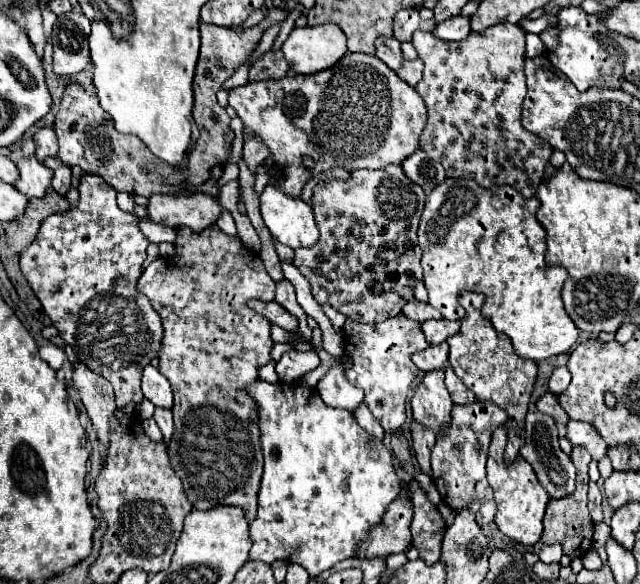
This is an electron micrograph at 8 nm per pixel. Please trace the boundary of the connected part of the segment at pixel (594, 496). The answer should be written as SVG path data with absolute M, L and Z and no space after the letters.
M589 482L589 512L593 522L601 522L603 520L603 512L601 512L601 494L597 484Z

